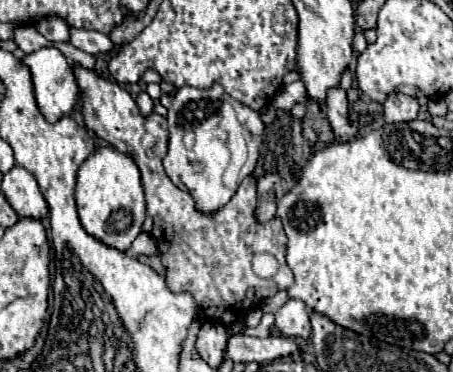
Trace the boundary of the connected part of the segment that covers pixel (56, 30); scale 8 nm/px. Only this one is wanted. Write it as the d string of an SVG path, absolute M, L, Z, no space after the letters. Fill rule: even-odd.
M59 16L41 18L35 24L35 30L39 34L43 34L49 42L67 42L69 40L69 24Z

